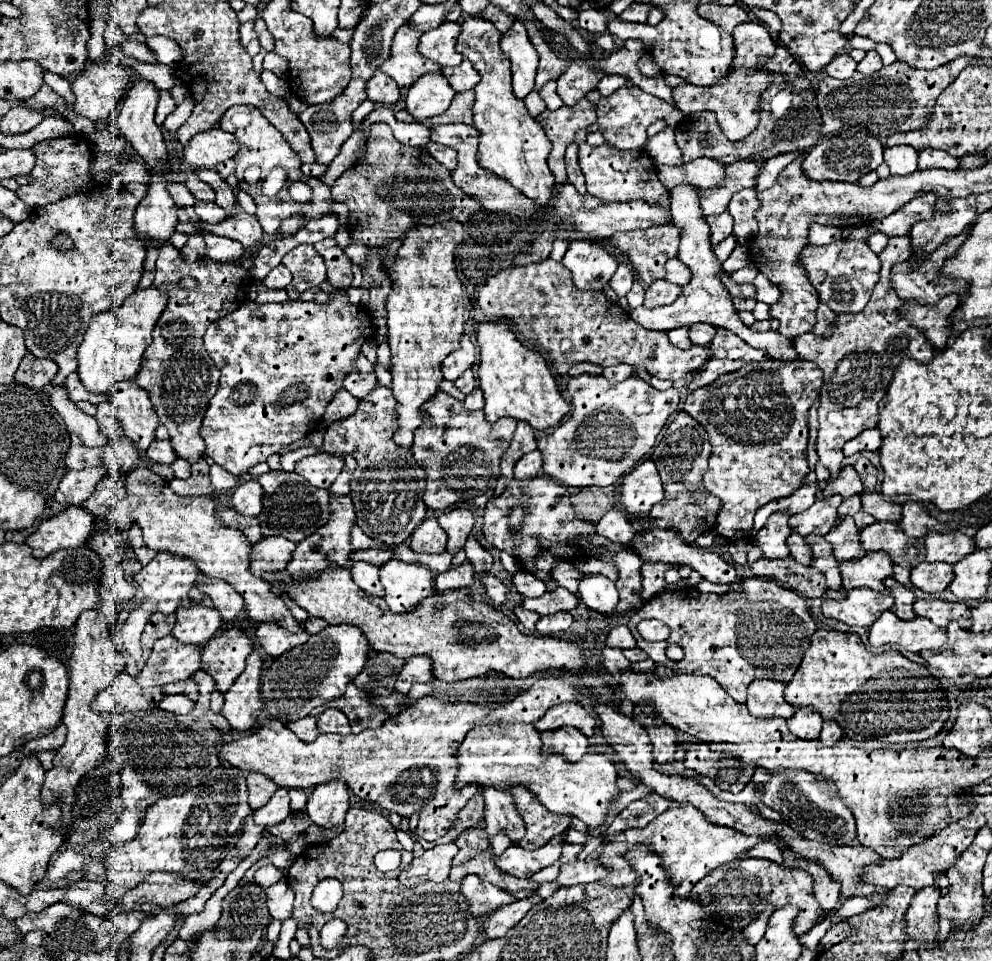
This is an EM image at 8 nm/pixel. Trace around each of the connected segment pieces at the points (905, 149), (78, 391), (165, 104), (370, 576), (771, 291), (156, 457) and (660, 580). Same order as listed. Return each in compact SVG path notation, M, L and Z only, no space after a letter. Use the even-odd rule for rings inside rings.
M892 146L884 150L884 162L890 166L890 174L912 174L918 170L918 152L912 146Z
M76 372L68 374L64 386L66 386L68 394L70 394L70 400L74 400L74 402L78 402L78 400L86 400L86 402L90 402L90 404L100 404L102 400L108 400L106 394L98 396L98 394L90 394L90 392L86 392L86 388L84 388L82 382L78 380L78 374L76 374Z
M160 90L160 102L158 102L158 108L156 108L156 122L162 124L174 108L176 108L176 102L174 102L172 94L168 90Z
M358 560L358 562L352 564L350 572L352 572L354 582L356 582L364 592L372 592L372 594L376 594L376 596L382 596L382 586L380 586L380 580L378 580L378 566Z
M758 274L758 276L754 278L754 286L756 286L756 300L766 302L766 304L778 302L778 298L780 298L780 294L782 294L782 290L780 290L776 284L772 284L772 282L770 282L766 276L762 276L762 274Z
M158 440L158 442L154 442L154 444L146 450L146 454L148 454L150 460L154 460L154 462L158 462L158 464L172 464L172 462L178 458L178 456L174 454L174 448L172 448L170 440Z
M646 562L642 566L642 578L644 578L644 592L642 592L642 598L644 600L650 600L654 594L658 594L660 590L664 590L664 572L671 568L672 565L662 562L656 562L656 564L650 564Z

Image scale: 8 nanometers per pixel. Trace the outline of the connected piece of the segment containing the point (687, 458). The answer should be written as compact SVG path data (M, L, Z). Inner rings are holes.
M678 412L678 416L658 434L656 446L650 452L650 460L656 464L664 484L662 502L658 502L650 510L652 527L670 528L678 532L684 542L694 542L702 532L714 530L720 504L718 498L708 494L708 490L702 484L702 476L708 468L708 456L710 440L706 430L686 412Z

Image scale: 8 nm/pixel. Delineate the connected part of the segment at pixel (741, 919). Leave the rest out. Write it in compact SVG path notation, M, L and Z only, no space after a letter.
M738 858L734 860L734 864L724 864L722 868L710 872L706 876L706 880L700 880L694 886L692 898L694 900L706 900L706 904L710 904L708 912L712 912L714 916L722 918L724 924L732 926L732 928L744 928L750 924L750 920L764 910L764 904L774 904L784 906L784 904L796 904L800 908L798 912L798 920L794 922L794 932L806 934L816 922L818 922L818 900L814 896L814 880L806 870L798 870L798 868L784 868L780 864L774 864L770 860L762 860L762 858Z

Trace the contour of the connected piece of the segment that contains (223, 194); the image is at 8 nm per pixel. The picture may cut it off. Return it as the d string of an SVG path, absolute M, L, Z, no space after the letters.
M196 170L196 174L200 180L208 182L214 188L214 192L216 192L214 202L218 206L222 206L228 214L232 214L236 208L236 196L234 196L234 190L228 186L228 182L216 170Z

